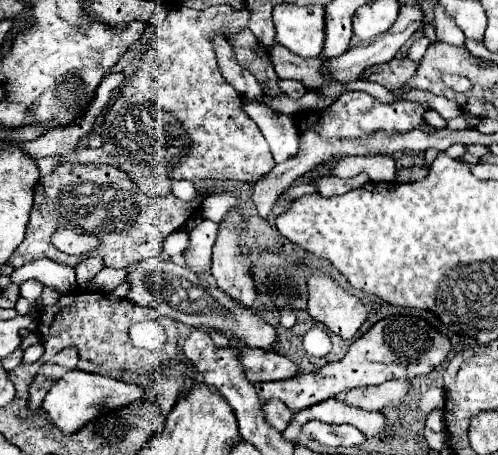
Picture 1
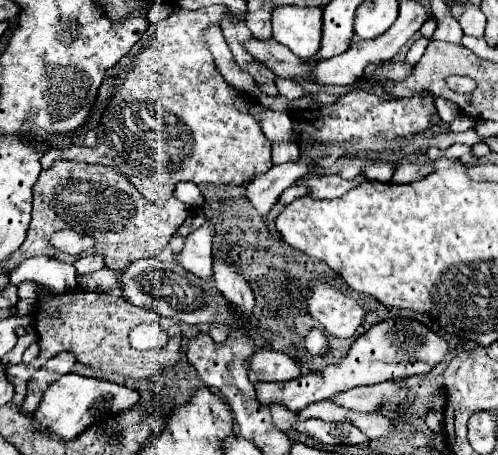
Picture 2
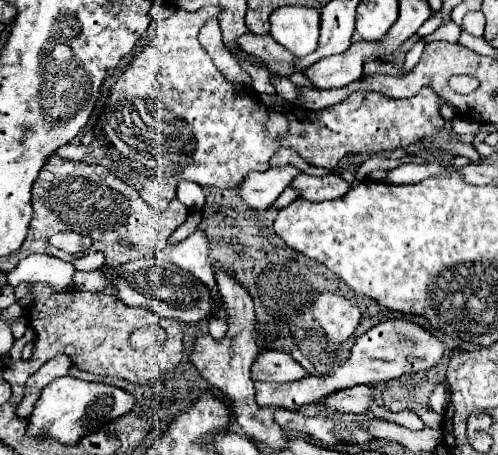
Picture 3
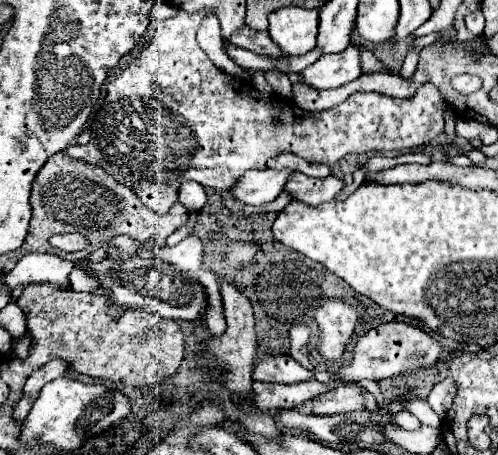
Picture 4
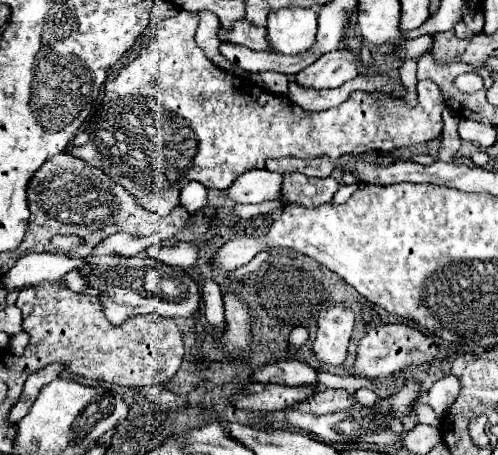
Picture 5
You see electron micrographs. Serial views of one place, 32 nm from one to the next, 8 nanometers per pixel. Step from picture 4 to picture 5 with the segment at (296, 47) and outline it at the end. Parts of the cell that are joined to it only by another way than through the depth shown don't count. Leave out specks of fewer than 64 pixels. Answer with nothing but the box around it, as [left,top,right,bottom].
[268,8,316,54]

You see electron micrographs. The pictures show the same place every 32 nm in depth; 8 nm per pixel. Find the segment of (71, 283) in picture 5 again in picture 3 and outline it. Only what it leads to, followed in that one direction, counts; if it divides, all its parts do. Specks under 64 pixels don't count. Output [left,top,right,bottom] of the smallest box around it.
[72,270,110,292]

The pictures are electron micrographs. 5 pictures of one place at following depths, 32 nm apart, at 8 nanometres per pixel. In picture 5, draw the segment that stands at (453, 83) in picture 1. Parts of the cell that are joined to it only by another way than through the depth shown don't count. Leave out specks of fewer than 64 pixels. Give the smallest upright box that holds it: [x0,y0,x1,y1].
[456,72,482,92]

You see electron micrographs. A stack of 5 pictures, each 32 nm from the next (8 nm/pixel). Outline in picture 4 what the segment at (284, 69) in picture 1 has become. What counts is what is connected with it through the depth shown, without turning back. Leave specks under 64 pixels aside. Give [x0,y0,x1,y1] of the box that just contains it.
[230,24,284,58]

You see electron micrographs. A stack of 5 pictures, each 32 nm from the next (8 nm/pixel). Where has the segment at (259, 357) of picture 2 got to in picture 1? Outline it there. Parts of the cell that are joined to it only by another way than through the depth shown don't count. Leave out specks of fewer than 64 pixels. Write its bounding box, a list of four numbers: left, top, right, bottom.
[240,348,298,384]

